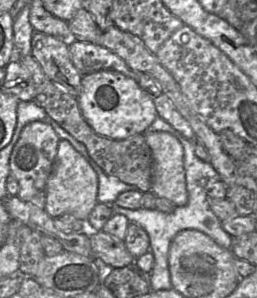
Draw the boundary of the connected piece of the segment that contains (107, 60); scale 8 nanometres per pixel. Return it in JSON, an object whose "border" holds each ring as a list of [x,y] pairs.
{"border":[[[69,40],[68,41],[69,51],[71,54],[71,59],[74,64],[74,66],[78,69],[78,71],[81,73],[81,75],[87,75],[90,73],[94,73],[101,70],[116,70],[130,78],[133,78],[138,82],[139,74],[143,72],[137,72],[133,68],[131,68],[121,57],[119,57],[116,53],[109,50],[108,48],[98,45],[96,43],[91,42],[83,42],[83,41],[77,41],[77,40]]]}

